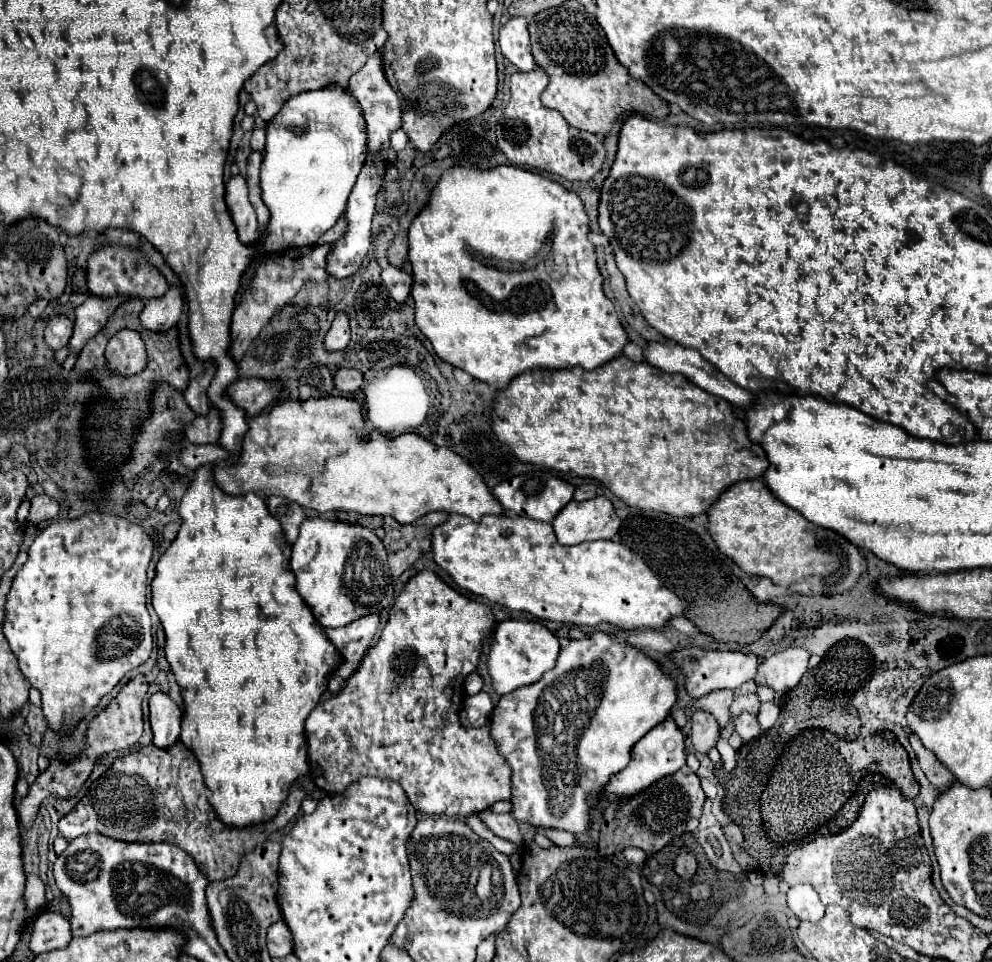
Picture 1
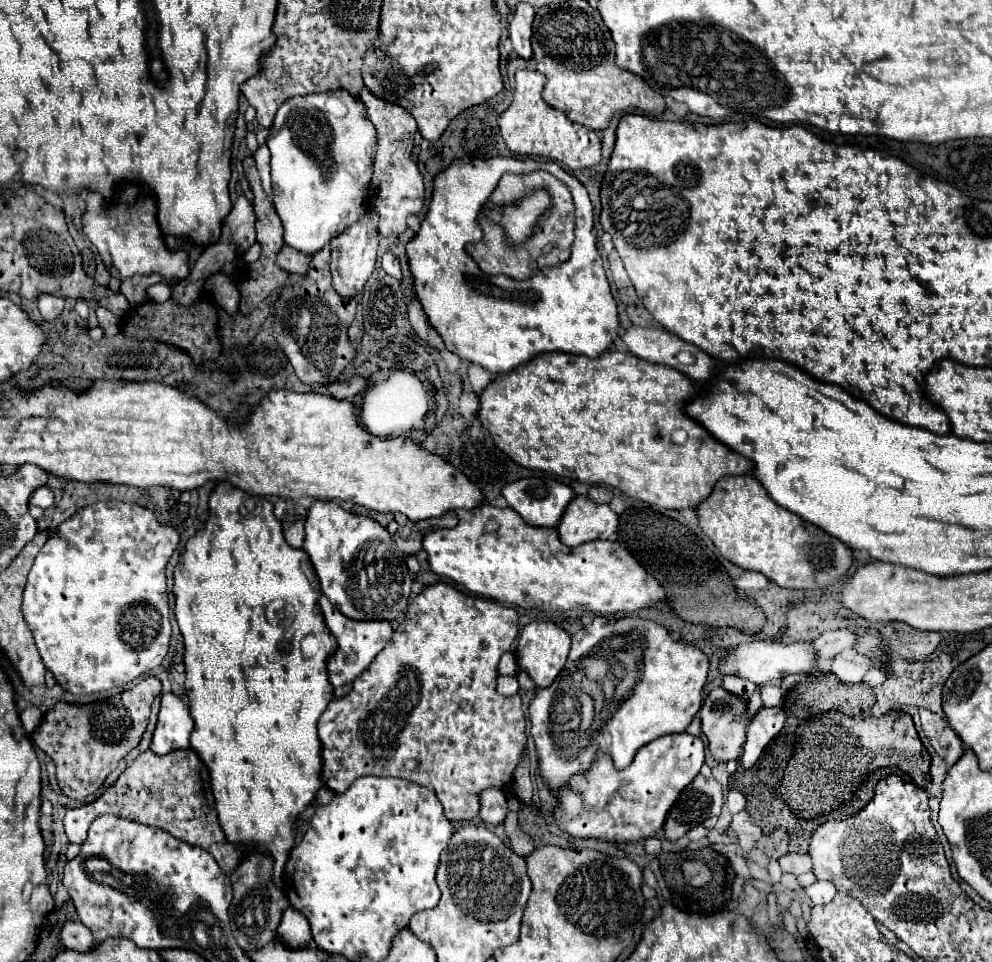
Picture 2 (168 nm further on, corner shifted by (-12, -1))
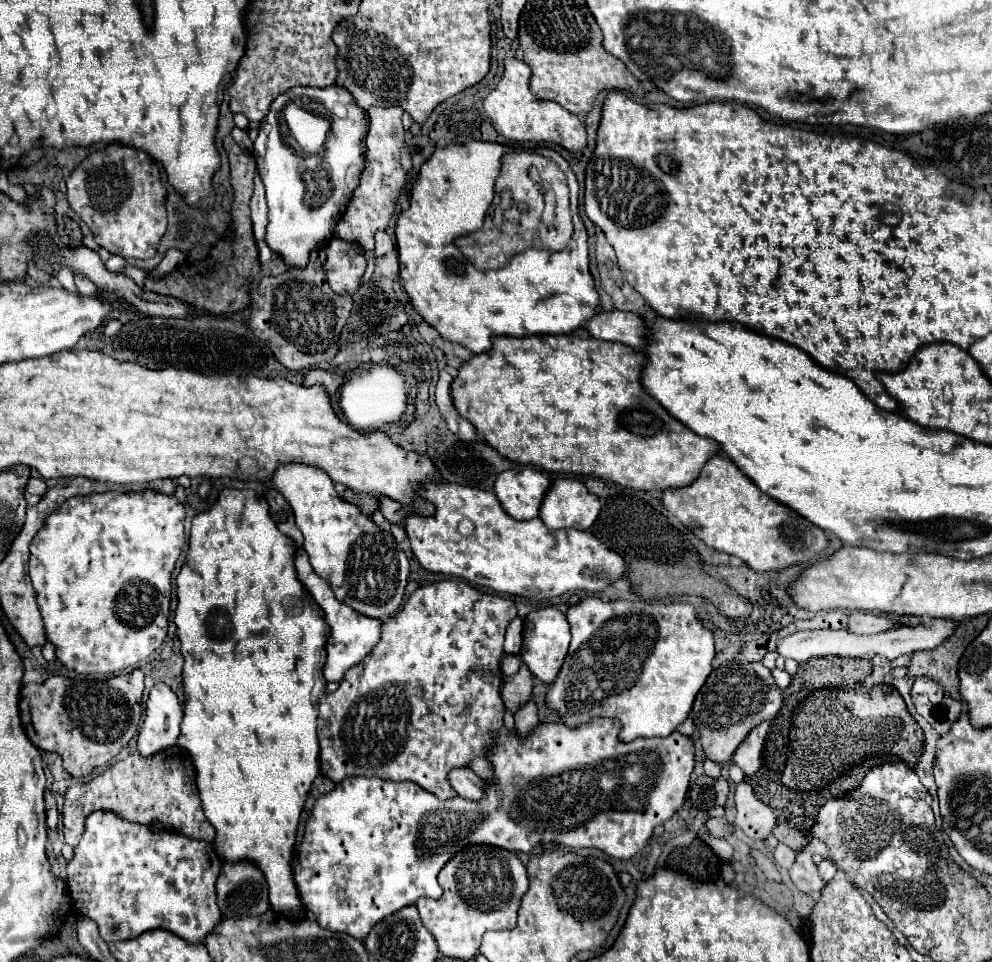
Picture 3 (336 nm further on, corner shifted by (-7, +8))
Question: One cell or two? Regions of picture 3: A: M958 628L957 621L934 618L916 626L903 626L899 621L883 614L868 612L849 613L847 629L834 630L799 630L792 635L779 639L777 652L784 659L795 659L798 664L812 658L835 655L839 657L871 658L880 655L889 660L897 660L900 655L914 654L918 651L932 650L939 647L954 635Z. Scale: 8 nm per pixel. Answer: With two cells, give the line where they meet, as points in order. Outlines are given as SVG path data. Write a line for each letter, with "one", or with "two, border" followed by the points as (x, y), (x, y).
A: two, border (902, 626), (874, 633), (856, 633), (846, 629)

